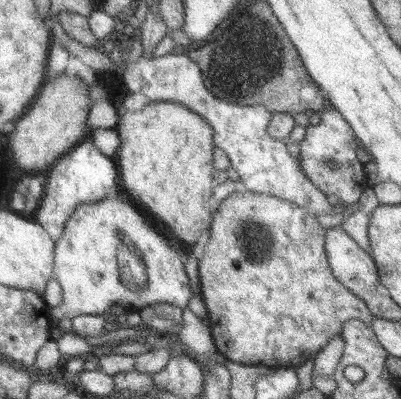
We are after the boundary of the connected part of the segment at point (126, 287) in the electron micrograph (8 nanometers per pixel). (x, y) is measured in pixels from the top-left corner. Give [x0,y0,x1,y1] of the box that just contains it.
[50,176,193,322]

